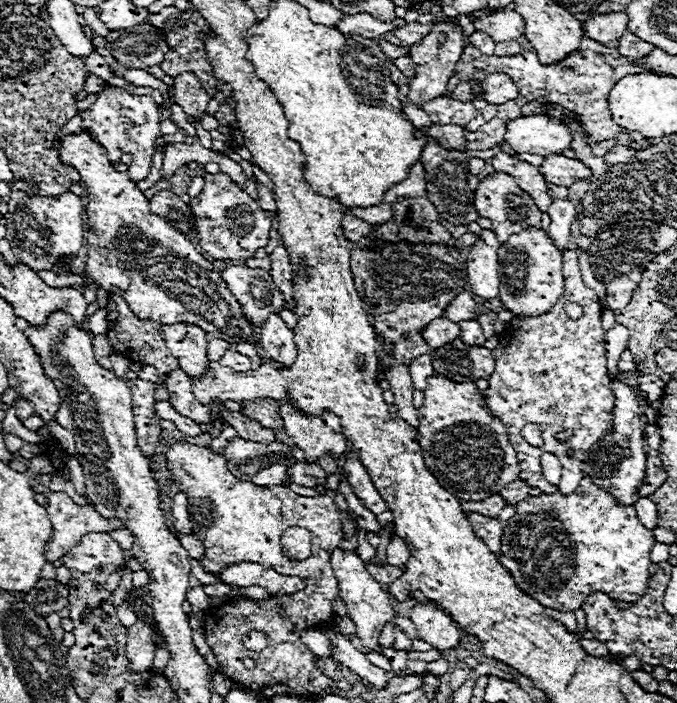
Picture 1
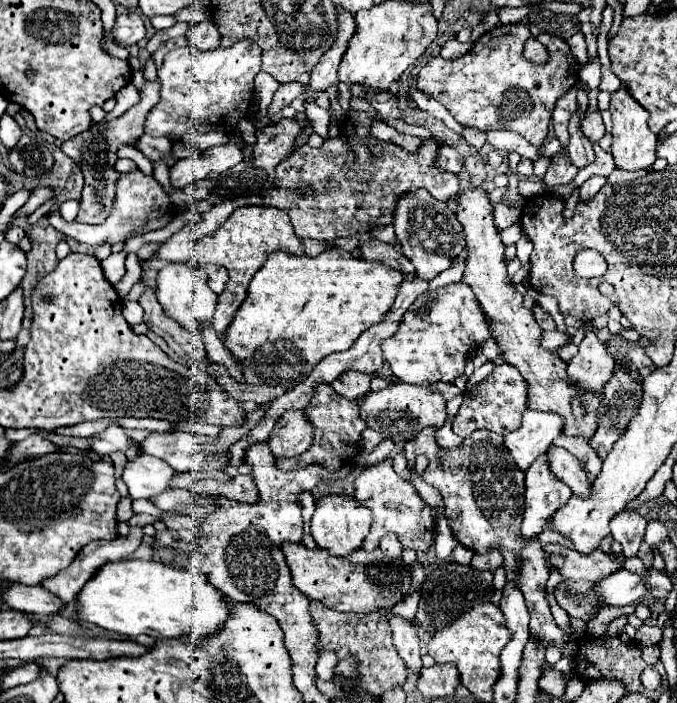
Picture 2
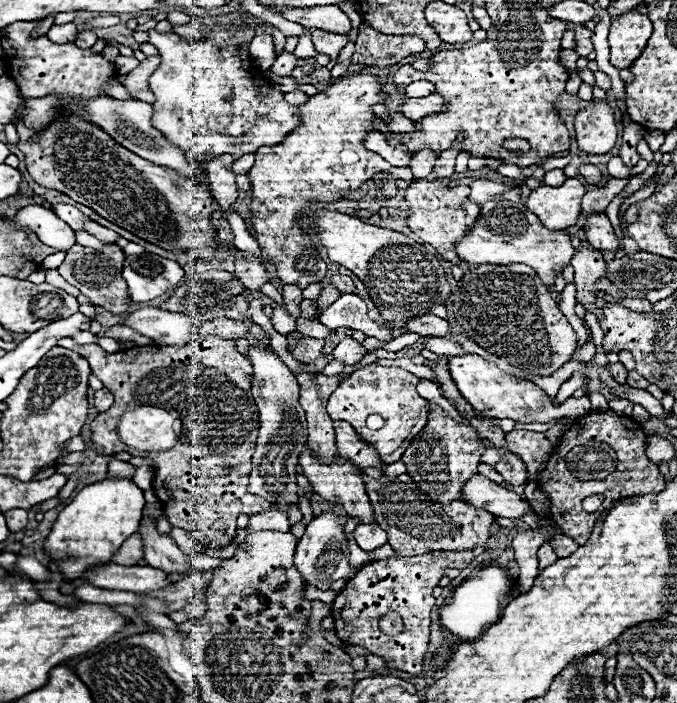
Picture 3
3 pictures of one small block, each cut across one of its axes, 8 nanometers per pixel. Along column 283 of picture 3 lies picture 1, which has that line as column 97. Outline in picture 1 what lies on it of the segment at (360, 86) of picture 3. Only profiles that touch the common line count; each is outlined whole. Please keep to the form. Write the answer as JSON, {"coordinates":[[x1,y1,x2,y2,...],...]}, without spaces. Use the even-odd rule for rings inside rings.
{"coordinates":[[80,132,60,140,60,158,80,172,88,192,88,258,84,272,92,280,106,292,120,294,138,318,160,324,190,322,230,344,258,344,258,334,252,334,252,322,246,320,242,306,230,294,220,270,182,232,172,228,164,218,150,214,148,198,126,172,110,166,104,146,92,140,90,134],[180,280,190,282,190,290,176,290]]}

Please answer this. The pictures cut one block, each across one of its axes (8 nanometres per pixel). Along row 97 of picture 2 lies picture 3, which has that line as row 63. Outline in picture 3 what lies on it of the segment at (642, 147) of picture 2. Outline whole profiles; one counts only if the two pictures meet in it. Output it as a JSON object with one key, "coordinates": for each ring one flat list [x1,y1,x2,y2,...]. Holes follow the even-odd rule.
{"coordinates":[[636,8,614,16,610,24,608,44,610,44,610,62,616,68,632,66,632,62,642,54,648,38,652,34,652,22,646,14]]}

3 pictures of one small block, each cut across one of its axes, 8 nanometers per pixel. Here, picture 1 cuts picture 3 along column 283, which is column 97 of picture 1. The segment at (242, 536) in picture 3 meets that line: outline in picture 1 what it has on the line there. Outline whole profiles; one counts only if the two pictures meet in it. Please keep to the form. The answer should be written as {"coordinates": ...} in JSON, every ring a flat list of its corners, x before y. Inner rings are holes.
{"coordinates":[[50,492,50,496,48,496,48,514,50,514,50,520,52,520,52,530,54,530,50,542,46,544,46,560,48,562,58,560,70,548,74,548,80,542,82,534,88,534,88,532,112,532,116,528,126,528,126,526,122,526,120,518,102,518,96,512,94,506,90,506,90,504,78,506,64,492]]}

